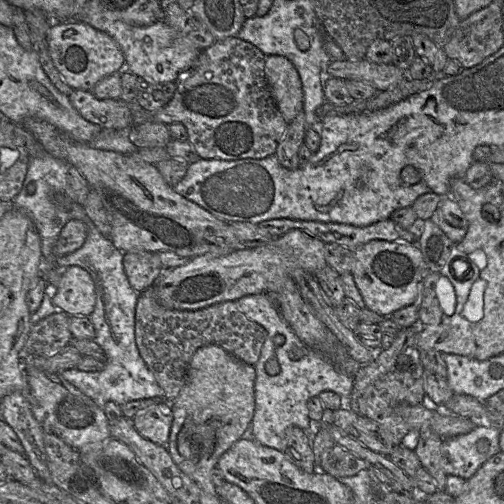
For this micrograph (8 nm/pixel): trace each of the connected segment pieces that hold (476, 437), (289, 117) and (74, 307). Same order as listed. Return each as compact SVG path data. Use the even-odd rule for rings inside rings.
M476 426L467 434L444 439L440 448L440 465L445 474L470 479L486 461L501 452L499 438L502 429ZM481 440L489 442L487 452L478 449Z
M284 56L265 57L265 77L276 106L289 124L303 111L302 82L293 63Z
M79 266L64 268L57 287L52 289L52 302L69 316L89 317L96 304L96 287L90 273Z

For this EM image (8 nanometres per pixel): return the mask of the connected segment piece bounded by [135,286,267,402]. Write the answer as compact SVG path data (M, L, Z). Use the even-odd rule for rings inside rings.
M153 287L139 294L135 309L135 341L139 354L152 372L156 382L164 392L164 400L174 400L186 381L186 373L194 352L208 344L220 346L239 360L254 366L258 361L261 348L266 339L266 330L258 323L249 320L237 309L235 301L220 302L199 310L171 310L159 304Z

